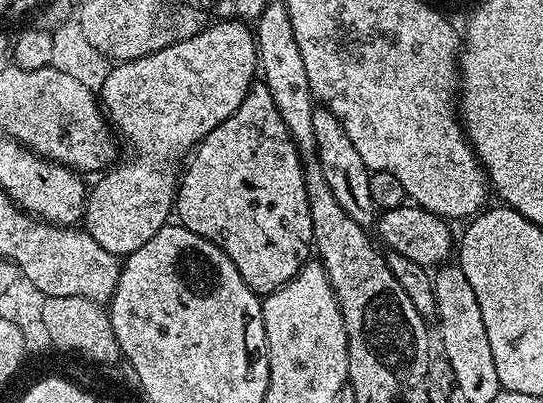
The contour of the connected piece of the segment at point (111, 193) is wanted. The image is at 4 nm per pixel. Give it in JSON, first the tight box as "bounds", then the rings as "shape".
{"bounds":[84,19,260,259],"shape":[[[218,19],[213,23],[215,25],[210,25],[207,29],[206,26],[199,28],[198,32],[187,37],[185,41],[173,41],[171,45],[156,51],[152,55],[144,55],[140,59],[115,64],[104,81],[100,92],[100,104],[111,126],[116,130],[117,136],[124,142],[125,148],[126,145],[130,148],[130,154],[127,157],[125,154],[117,164],[105,170],[100,179],[98,179],[102,181],[92,185],[86,198],[84,228],[86,232],[92,235],[92,239],[96,239],[96,243],[100,243],[100,247],[104,247],[104,251],[114,253],[119,259],[124,259],[132,251],[136,251],[136,247],[144,247],[144,243],[148,243],[148,239],[152,239],[152,235],[156,235],[156,231],[163,229],[171,220],[176,209],[176,194],[180,180],[180,169],[174,166],[174,160],[182,156],[185,158],[197,146],[199,141],[204,140],[216,127],[220,127],[220,123],[224,123],[224,119],[228,119],[233,115],[240,107],[240,103],[244,103],[244,99],[250,94],[251,85],[255,84],[256,74],[259,72],[260,66],[258,63],[258,43],[253,28],[245,21],[233,19]]]}

